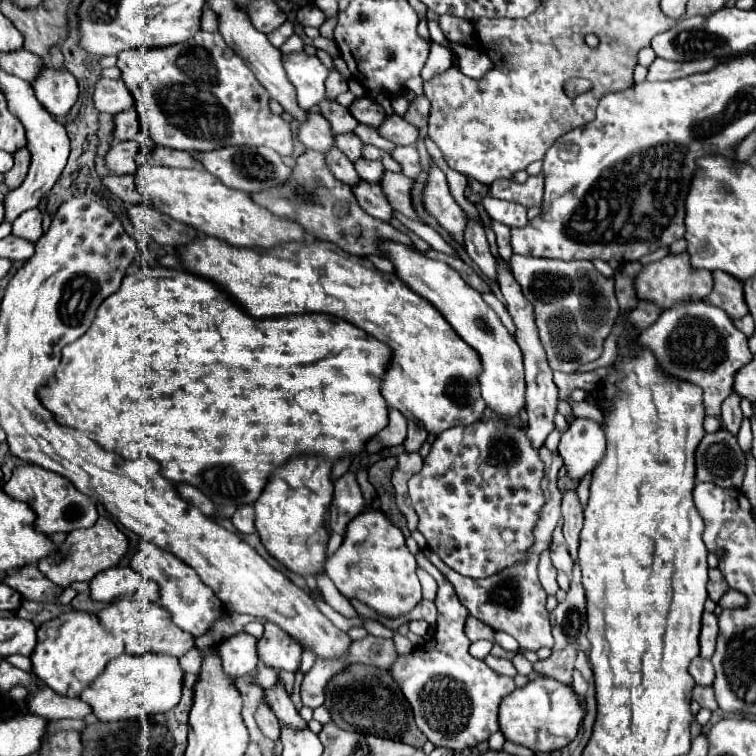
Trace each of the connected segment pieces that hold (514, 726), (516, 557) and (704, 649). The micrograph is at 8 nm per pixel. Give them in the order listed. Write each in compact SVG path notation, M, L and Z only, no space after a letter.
M539 677L529 681L525 687L515 689L501 701L499 707L499 727L505 739L521 743L531 751L555 751L569 745L587 715L585 695L575 693L573 687L563 685L549 677Z
M481 419L475 421L475 425L467 425L467 427L455 427L455 429L447 429L443 433L437 435L437 439L431 445L431 453L425 457L423 469L419 473L415 473L415 477L411 477L409 481L409 497L413 501L413 507L419 515L419 531L423 533L423 537L427 539L427 545L433 553L437 553L445 565L449 565L453 571L471 577L471 579L483 579L483 577L491 577L511 565L515 565L515 561L525 561L527 553L533 545L533 529L535 529L535 521L539 521L539 509L543 507L543 489L541 489L541 481L543 481L543 461L539 457L539 451L531 445L531 439L527 437L527 429L521 427L519 421L515 419Z
M705 611L703 613L703 623L701 623L701 655L705 659L711 659L715 653L715 641L717 641L717 615Z

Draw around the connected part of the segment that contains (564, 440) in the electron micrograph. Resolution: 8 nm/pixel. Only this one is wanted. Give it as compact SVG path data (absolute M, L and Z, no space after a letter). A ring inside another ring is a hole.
M575 419L561 437L559 453L567 465L569 477L581 481L605 455L603 427L593 419Z

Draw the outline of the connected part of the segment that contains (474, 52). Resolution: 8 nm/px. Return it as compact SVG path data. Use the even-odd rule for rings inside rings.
M453 41L449 43L451 53L459 59L459 69L463 75L473 77L473 79L481 79L491 67L491 59L479 51L479 49L471 49L471 47L463 47L463 45L453 45Z

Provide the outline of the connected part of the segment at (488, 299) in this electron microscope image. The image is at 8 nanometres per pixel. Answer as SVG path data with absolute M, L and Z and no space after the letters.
M483 293L483 301L485 301L485 303L487 303L495 313L497 313L508 331L514 335L515 325L506 307L495 297L495 295L493 295L493 293Z

